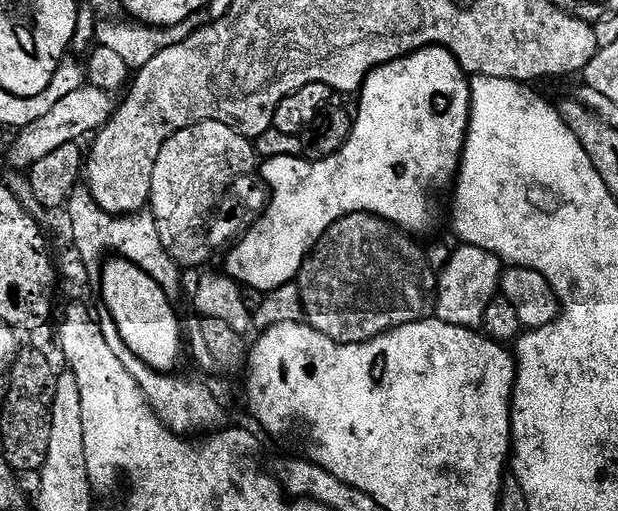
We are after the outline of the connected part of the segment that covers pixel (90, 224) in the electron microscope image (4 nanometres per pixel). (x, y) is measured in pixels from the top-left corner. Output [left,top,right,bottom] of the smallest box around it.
[66,187,158,285]

